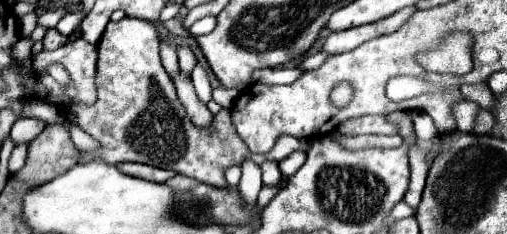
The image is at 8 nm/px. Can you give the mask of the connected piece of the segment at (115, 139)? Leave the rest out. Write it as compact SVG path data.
M126 16L120 22L108 22L108 26L98 42L98 64L96 64L98 98L94 104L74 102L66 110L68 122L78 124L86 134L90 134L100 144L94 152L80 152L80 162L90 162L90 160L102 160L106 164L140 162L140 164L150 164L156 168L172 170L182 176L190 176L194 180L202 180L204 184L214 184L218 188L226 188L228 184L224 180L224 170L228 166L242 164L248 158L252 158L256 164L262 164L266 158L260 154L250 154L246 144L234 132L234 126L230 122L230 112L226 108L214 116L210 128L200 128L190 122L184 106L178 108L178 104L174 102L174 100L178 100L176 88L160 62L158 42L160 42L158 30L146 20Z

